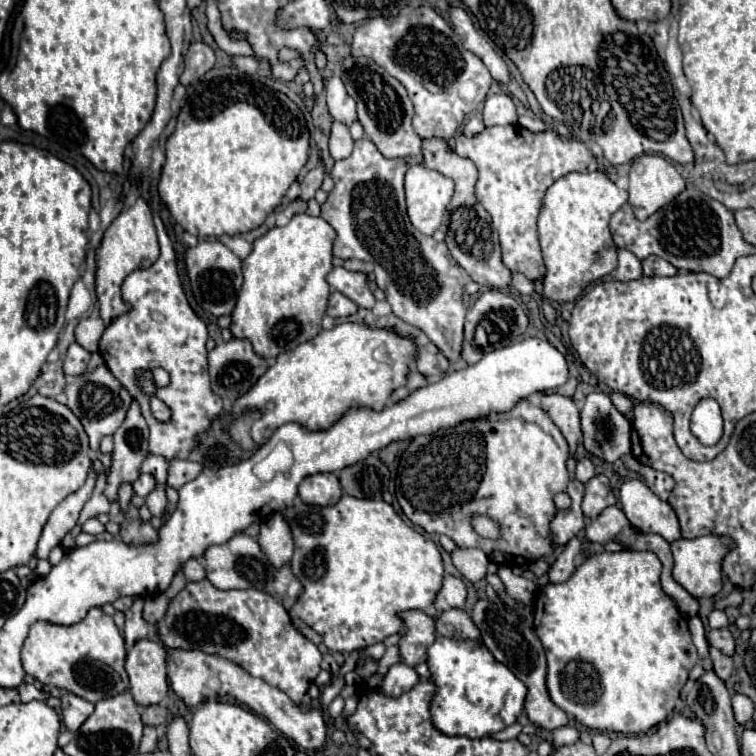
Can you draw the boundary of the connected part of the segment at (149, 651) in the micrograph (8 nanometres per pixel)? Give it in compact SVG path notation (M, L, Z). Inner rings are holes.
M154 639L138 641L126 657L130 693L136 705L158 705L168 695L166 649Z

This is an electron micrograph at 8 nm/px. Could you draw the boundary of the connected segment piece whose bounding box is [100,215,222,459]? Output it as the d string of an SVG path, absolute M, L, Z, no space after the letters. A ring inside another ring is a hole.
M154 215L154 225L160 241L160 257L148 269L136 269L124 279L122 299L130 305L130 309L106 327L100 341L100 355L112 375L134 399L138 399L142 407L142 415L150 427L148 455L188 459L196 449L198 433L206 431L206 427L210 427L210 419L222 411L222 399L210 387L206 361L206 323L188 305L176 271L176 253L158 215ZM150 367L166 369L172 379L168 387L156 391L156 397L172 409L172 421L168 423L158 423L152 417L148 395L136 381L136 371Z

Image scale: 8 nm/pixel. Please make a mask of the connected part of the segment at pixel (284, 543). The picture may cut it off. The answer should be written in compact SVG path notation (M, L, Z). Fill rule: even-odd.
M276 511L270 515L262 525L260 525L260 535L258 543L262 553L268 557L272 567L280 569L290 563L292 551L294 551L294 541L290 535L290 529L286 527L286 521L282 519L282 513Z

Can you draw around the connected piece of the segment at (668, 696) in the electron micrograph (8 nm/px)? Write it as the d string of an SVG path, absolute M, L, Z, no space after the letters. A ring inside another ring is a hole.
M602 551L590 555L568 581L540 589L534 603L534 631L546 649L546 689L550 699L580 725L608 733L644 733L672 713L698 653L686 619L660 587L660 571L662 563L650 551Z

